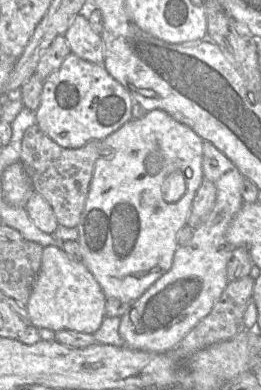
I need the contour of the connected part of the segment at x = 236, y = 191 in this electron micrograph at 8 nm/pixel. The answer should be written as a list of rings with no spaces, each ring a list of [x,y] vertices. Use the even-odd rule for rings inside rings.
[[[203,142],[202,170],[217,190],[215,204],[205,221],[193,230],[189,243],[174,254],[172,267],[121,317],[119,334],[125,346],[136,350],[172,353],[180,341],[212,310],[226,288],[227,263],[233,246],[226,239],[227,229],[243,206],[241,189],[245,177],[211,142]]]

